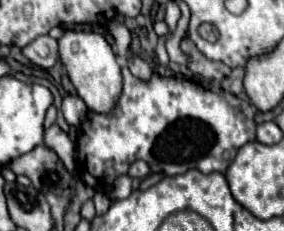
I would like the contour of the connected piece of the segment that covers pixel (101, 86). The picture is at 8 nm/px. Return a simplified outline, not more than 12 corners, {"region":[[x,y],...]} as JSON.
{"region":[[66,30],[60,60],[88,110],[112,112],[122,68],[100,34]]}

